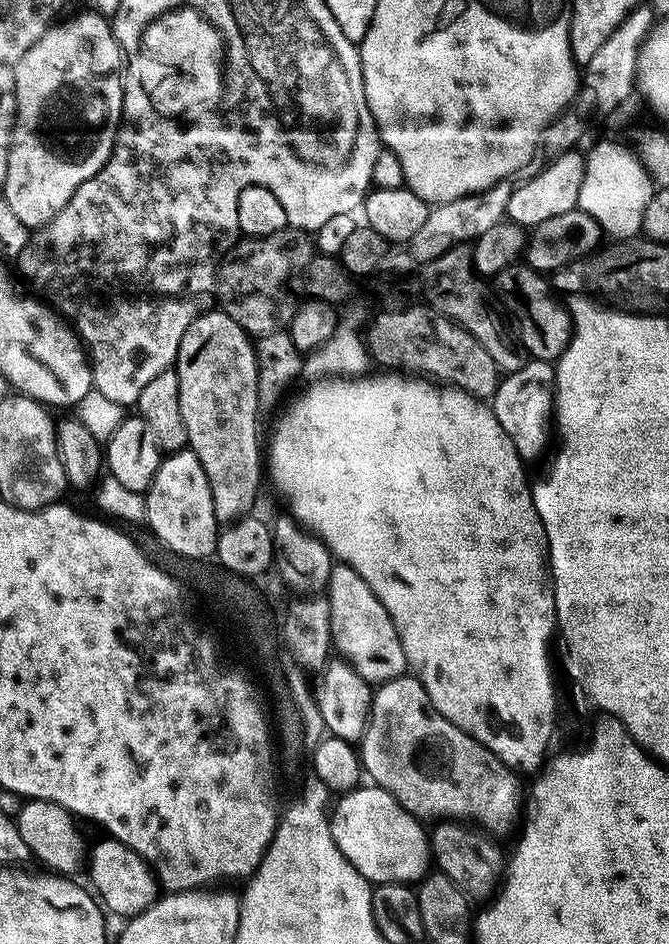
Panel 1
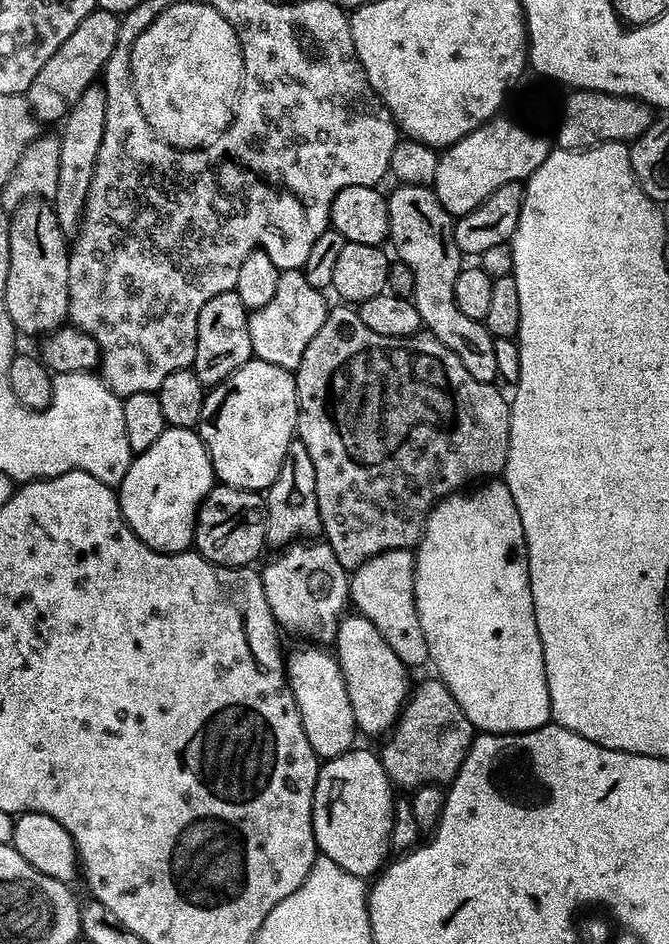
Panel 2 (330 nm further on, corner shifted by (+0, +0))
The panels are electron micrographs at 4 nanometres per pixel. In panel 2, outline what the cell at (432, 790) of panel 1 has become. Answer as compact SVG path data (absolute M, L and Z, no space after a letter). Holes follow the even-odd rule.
M359 614L345 615L338 626L338 634L334 641L334 655L340 664L342 678L346 682L346 694L350 694L350 710L354 710L354 722L361 733L368 736L383 737L396 723L396 717L410 695L408 684L409 669L400 661L398 654L386 646L386 638L378 634L378 626L374 626L365 616Z

